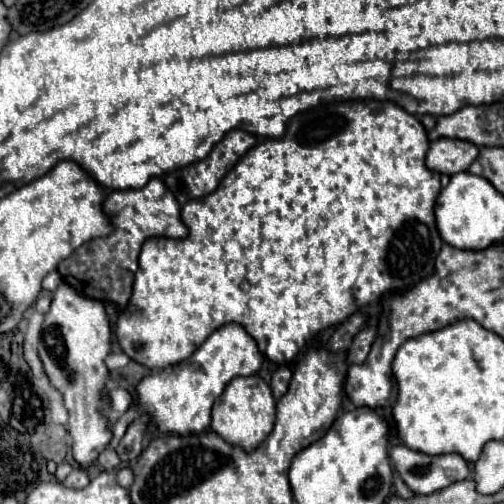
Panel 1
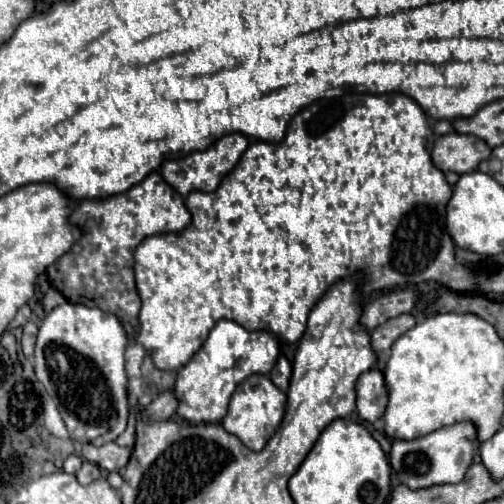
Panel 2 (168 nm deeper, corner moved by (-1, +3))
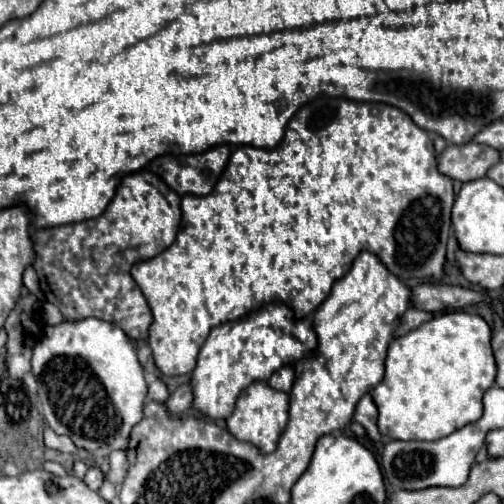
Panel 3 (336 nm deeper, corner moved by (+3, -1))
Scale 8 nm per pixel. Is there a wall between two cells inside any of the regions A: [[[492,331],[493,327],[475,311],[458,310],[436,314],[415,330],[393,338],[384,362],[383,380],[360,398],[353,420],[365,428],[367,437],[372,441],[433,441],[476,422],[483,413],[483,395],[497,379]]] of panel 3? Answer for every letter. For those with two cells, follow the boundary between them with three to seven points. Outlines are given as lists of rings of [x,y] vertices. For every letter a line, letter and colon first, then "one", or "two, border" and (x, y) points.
A: two, border (370, 392), (370, 396), (377, 408), (377, 428), (383, 438)

